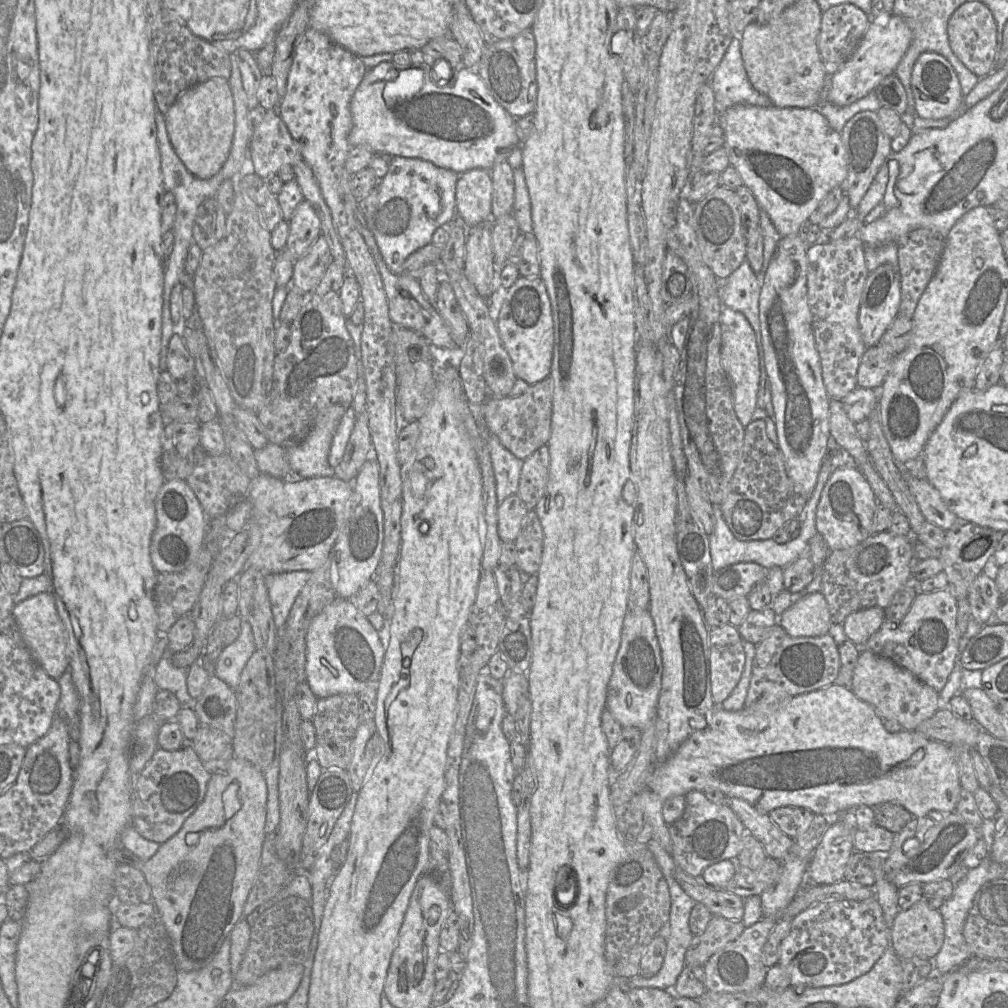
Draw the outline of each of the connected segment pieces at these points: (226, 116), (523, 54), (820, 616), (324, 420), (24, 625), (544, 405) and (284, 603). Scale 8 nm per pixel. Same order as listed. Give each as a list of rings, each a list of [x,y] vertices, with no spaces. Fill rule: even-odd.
[[[211,78],[187,88],[164,116],[170,143],[186,169],[199,179],[208,179],[218,173],[228,158],[235,127],[234,101],[228,80]]]
[[[532,29],[517,36],[487,44],[477,73],[493,98],[514,118],[534,113],[538,94],[536,80],[536,42]]]
[[[820,591],[799,599],[778,619],[792,637],[822,636],[828,633],[832,624],[827,601]]]
[[[333,404],[324,408],[315,419],[314,425],[307,435],[307,437],[298,444],[283,446],[287,449],[286,455],[289,466],[291,468],[291,472],[293,475],[306,479],[306,478],[314,478],[314,477],[322,477],[322,476],[335,476],[335,470],[328,463],[328,454],[331,446],[331,442],[334,436],[334,433],[345,413],[346,409],[340,404]]]
[[[50,591],[42,592],[16,603],[12,609],[23,642],[33,660],[52,679],[58,679],[69,670],[67,633],[58,615],[55,600]]]
[[[544,380],[530,385],[519,396],[488,397],[481,405],[481,417],[491,435],[496,436],[502,445],[516,457],[525,460],[550,438],[552,420],[553,380]]]
[[[310,571],[265,574],[265,584],[277,629],[277,636],[278,630],[285,627],[290,610],[310,576]]]

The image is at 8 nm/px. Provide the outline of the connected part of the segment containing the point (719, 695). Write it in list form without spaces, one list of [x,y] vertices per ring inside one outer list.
[[[731,623],[709,628],[711,693],[716,705],[721,705],[733,692],[742,676],[746,655],[738,627]]]

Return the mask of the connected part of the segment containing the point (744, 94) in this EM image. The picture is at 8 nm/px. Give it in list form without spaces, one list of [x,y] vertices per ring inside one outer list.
[[[733,34],[721,62],[711,75],[717,122],[728,108],[737,104],[773,106],[771,99],[757,91],[749,81],[741,54],[742,34]]]

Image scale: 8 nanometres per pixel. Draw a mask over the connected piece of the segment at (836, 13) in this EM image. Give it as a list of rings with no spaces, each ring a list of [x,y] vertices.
[[[842,3],[822,13],[818,50],[828,75],[833,75],[860,45],[871,18],[852,3]]]

